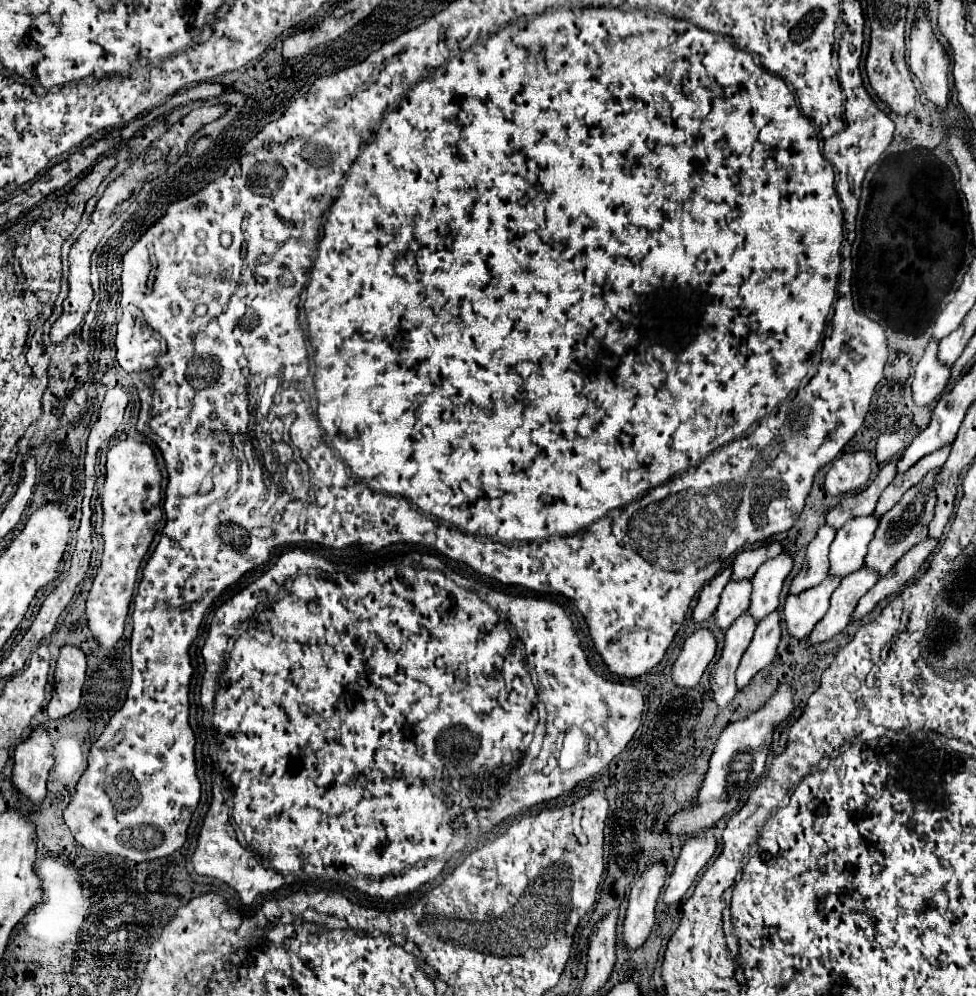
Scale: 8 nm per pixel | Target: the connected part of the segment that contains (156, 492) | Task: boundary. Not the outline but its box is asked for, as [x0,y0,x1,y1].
[87,439,161,647]

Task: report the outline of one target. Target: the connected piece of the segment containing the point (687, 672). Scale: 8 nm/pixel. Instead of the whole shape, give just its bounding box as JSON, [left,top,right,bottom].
[673,629,717,687]

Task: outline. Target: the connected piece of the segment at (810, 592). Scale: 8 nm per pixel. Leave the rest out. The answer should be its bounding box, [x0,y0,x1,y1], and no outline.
[785,577,839,639]

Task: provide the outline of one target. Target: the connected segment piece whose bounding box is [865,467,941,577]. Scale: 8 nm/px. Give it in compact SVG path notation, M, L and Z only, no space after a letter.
M941 467L929 471L917 485L913 485L911 489L905 491L905 495L901 497L901 501L899 501L893 509L889 509L889 511L881 517L879 529L877 529L875 539L871 541L869 553L867 553L867 557L865 557L865 565L871 565L875 571L881 573L881 577L883 577L883 573L887 573L887 569L891 569L891 565L895 565L895 561L899 561L899 557L903 557L903 553L907 553L907 549L911 549L911 545L915 545L917 541L923 541L923 539L927 537L927 527L929 527L929 523L931 523L931 519L933 519L933 509L935 509L935 503L937 503L937 501L935 501L933 487L937 485L937 475L939 475L939 471L941 471Z

